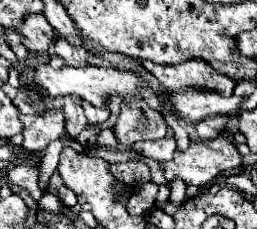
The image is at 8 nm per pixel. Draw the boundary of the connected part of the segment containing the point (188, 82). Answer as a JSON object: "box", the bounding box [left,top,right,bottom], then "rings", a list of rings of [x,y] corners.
{"box":[135,59,235,95],"rings":[[[135,59],[141,69],[155,75],[161,85],[169,91],[181,91],[183,87],[203,87],[203,89],[217,89],[221,95],[231,95],[235,83],[227,79],[227,75],[219,75],[209,63],[203,59],[189,59],[181,65],[153,65],[147,59]]]}

